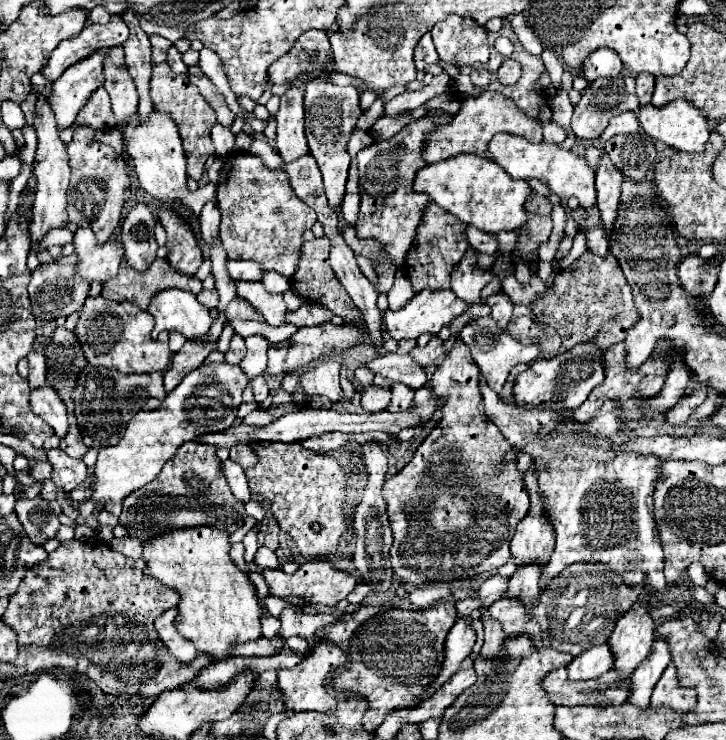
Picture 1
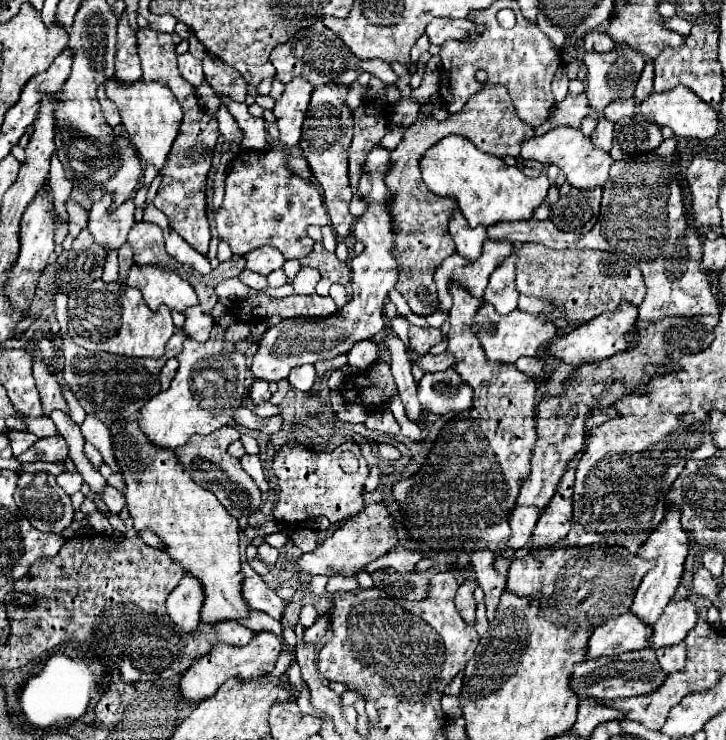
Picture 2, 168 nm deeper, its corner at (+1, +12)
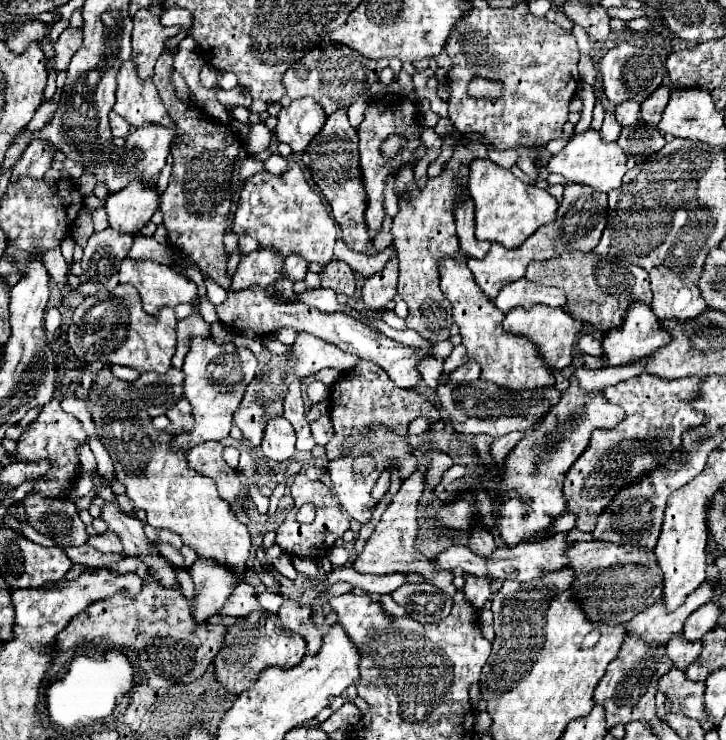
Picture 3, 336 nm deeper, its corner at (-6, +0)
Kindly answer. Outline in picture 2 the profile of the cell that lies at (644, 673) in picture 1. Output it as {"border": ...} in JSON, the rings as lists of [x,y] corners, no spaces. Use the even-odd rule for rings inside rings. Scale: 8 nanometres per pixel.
{"border":[[[689,600],[671,602],[661,614],[661,618],[653,624],[649,648],[659,650],[683,642],[687,632],[695,626],[695,620],[697,620],[697,608]]]}

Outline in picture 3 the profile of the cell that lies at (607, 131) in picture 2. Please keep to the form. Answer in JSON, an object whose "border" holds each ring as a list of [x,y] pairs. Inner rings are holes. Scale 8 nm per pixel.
{"border":[[[606,110],[604,124],[602,124],[602,130],[600,130],[600,134],[602,134],[602,140],[606,140],[606,142],[614,142],[614,140],[618,138],[620,130],[622,130],[622,126],[616,122],[616,118],[614,118],[614,112],[612,112],[612,110]]]}

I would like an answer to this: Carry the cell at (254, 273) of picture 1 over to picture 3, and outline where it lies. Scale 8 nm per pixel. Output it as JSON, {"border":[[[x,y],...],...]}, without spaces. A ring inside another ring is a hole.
{"border":[[[292,254],[292,256],[288,256],[284,260],[284,278],[288,278],[290,282],[304,280],[306,272],[308,272],[308,262],[302,260],[302,256]]]}

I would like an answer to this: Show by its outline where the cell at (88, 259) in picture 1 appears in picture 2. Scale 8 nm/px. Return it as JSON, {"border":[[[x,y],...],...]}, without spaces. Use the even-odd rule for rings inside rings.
{"border":[[[105,194],[99,202],[91,206],[89,222],[87,222],[87,230],[91,232],[93,240],[99,246],[103,246],[107,252],[119,250],[125,244],[127,234],[135,222],[133,218],[135,204],[131,200],[121,204],[113,214],[107,214],[109,204],[111,204],[111,196]]]}

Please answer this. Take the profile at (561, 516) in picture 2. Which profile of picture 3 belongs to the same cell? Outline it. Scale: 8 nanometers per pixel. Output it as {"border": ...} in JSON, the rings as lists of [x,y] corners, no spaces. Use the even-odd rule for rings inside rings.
{"border":[[[640,374],[604,390],[606,400],[624,408],[626,418],[618,428],[594,432],[586,452],[572,464],[564,480],[564,496],[568,510],[578,516],[576,528],[592,532],[598,516],[608,508],[618,488],[636,484],[652,470],[664,466],[674,452],[682,450],[682,432],[706,424],[706,416],[692,408],[694,396],[700,396],[702,378],[664,380],[654,374]],[[606,488],[612,488],[612,496]]]}

